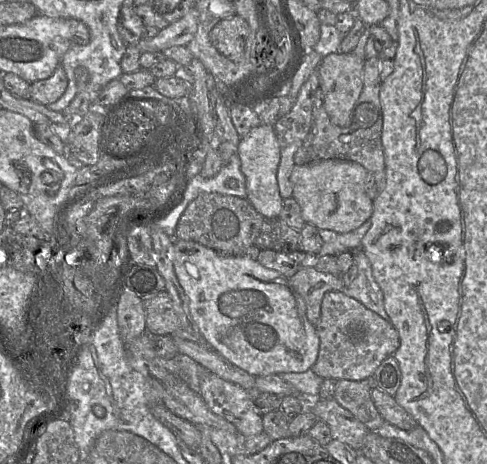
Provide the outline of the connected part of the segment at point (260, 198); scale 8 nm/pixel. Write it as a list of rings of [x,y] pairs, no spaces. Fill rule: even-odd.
[[[260,124],[241,137],[238,156],[241,160],[241,171],[246,179],[246,198],[263,217],[276,220],[282,210],[283,199],[277,183],[280,147],[273,126]]]

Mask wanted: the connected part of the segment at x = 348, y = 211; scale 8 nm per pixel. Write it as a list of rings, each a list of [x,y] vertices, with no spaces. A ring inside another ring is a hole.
[[[341,159],[314,161],[293,167],[290,181],[302,218],[318,229],[348,233],[371,218],[373,203],[366,191],[367,170],[359,163]]]

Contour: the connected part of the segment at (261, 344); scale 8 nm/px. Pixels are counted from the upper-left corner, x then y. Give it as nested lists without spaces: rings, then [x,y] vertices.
[[[174,239],[173,266],[178,282],[188,297],[191,317],[199,333],[231,364],[246,371],[254,377],[267,376],[271,374],[302,373],[313,367],[318,357],[320,339],[317,334],[316,326],[311,324],[307,318],[306,304],[303,298],[295,291],[288,278],[275,270],[264,267],[258,261],[252,260],[247,256],[223,255],[197,242],[180,239]]]

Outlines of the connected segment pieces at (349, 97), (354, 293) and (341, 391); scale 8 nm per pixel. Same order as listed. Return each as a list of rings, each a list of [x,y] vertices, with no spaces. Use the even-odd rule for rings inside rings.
[[[332,53],[324,57],[317,69],[319,88],[325,96],[325,110],[332,124],[350,124],[354,106],[363,89],[365,58],[353,53]]]
[[[362,250],[351,252],[353,252],[354,265],[357,267],[357,277],[349,287],[343,288],[343,292],[383,319],[389,320],[384,308],[383,293],[373,276],[367,256]]]
[[[373,377],[361,381],[338,380],[334,393],[334,399],[370,431],[376,431],[386,423],[372,400],[373,388]]]

